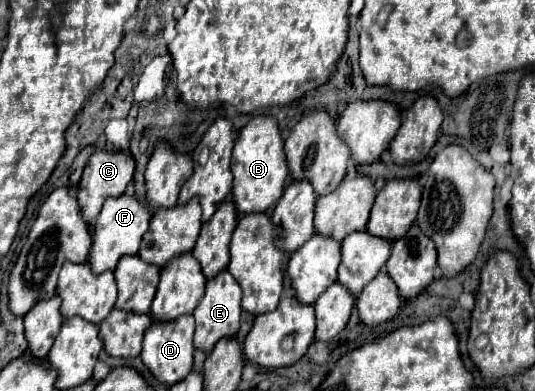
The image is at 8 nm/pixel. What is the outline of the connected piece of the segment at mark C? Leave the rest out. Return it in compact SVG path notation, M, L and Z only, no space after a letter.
M98 149L98 151L92 153L92 157L88 159L88 165L82 173L80 191L78 191L80 209L82 209L82 217L84 217L86 223L92 225L96 221L96 215L100 213L102 203L108 197L116 197L116 195L122 195L126 191L128 183L132 181L134 167L136 167L136 163L134 163L130 151L104 151L104 149Z

